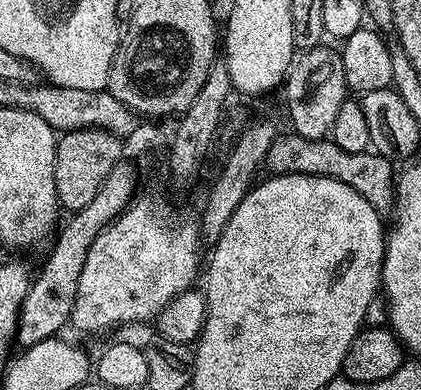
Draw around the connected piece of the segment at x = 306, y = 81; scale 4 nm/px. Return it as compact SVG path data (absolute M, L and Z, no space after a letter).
M327 45L315 46L313 50L303 51L293 61L282 91L288 100L288 118L292 121L291 133L315 142L325 141L334 128L338 108L349 97L350 89L343 71L343 60L335 50L327 50Z

